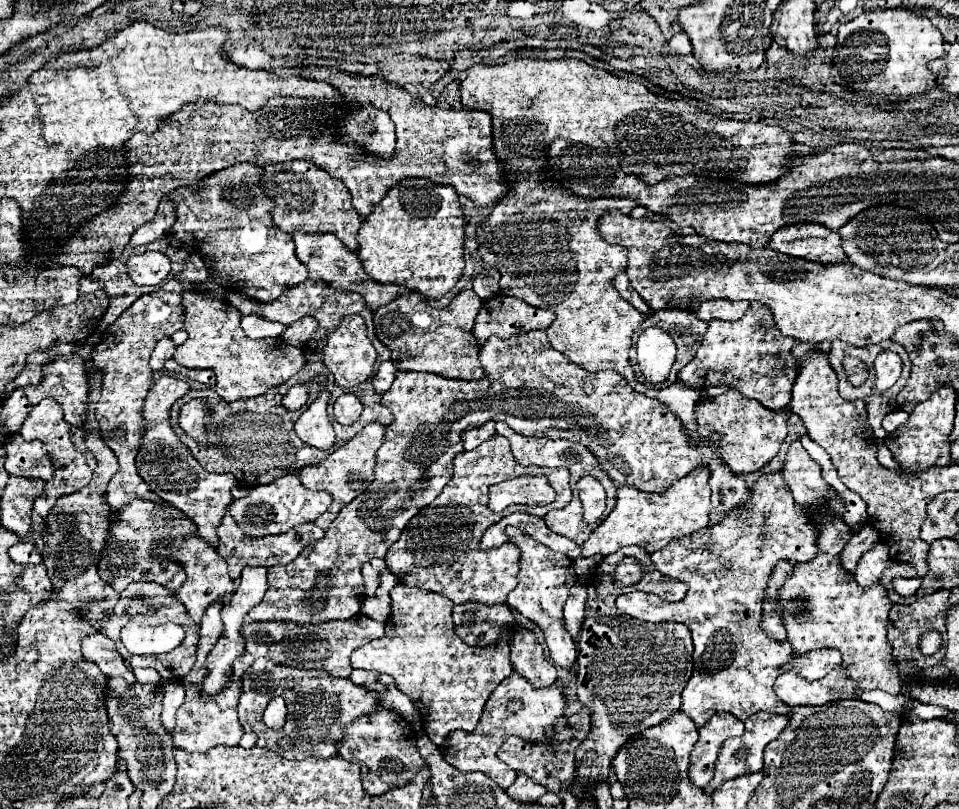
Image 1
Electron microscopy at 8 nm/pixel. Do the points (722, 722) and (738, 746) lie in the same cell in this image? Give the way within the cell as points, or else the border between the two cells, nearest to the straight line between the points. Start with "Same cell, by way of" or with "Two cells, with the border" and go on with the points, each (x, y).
Two cells, with the border (702, 788), (707, 787), (713, 780), (714, 768), (723, 743), (727, 739), (743, 735), (745, 732), (744, 722)

